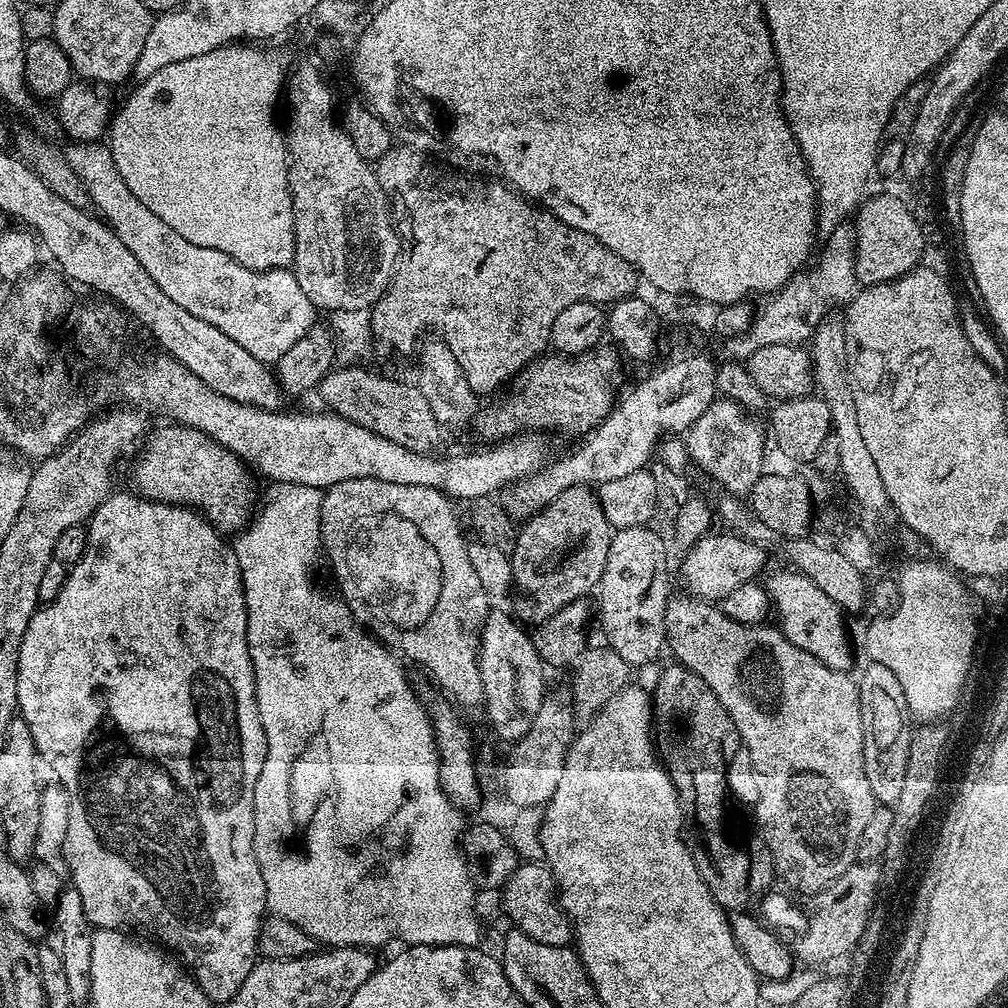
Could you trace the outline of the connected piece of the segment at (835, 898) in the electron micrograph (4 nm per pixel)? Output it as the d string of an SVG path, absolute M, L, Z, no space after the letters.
M857 862L846 869L829 888L823 888L815 893L816 905L812 908L812 917L806 920L803 929L804 941L798 948L798 956L809 965L828 964L839 956L847 957L862 938L862 929L868 912L868 905L874 901L873 889L876 885L876 875L879 867L872 862Z

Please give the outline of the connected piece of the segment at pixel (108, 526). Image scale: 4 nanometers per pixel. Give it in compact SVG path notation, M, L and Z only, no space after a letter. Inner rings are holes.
M113 494L113 495L111 495L111 496L109 496L109 497L108 497L108 499L107 499L107 500L105 500L105 501L104 501L104 503L103 503L103 504L101 504L101 505L100 505L100 507L99 507L99 508L97 508L97 509L96 509L96 511L95 511L95 512L93 512L93 513L92 513L92 519L91 519L91 520L89 520L89 521L87 521L87 524L86 524L86 531L87 531L87 534L88 534L88 549L87 549L87 550L86 550L86 551L84 551L84 553L83 553L83 554L82 554L82 558L81 558L81 559L80 559L80 561L78 561L78 562L77 562L77 563L76 563L76 564L74 564L74 565L71 565L71 567L69 567L69 568L68 568L68 569L67 569L67 572L66 572L66 575L65 575L65 578L64 578L64 584L63 584L63 585L62 585L62 586L61 586L61 590L60 590L60 592L59 592L59 593L58 593L58 595L57 595L57 596L56 596L56 597L55 597L55 598L54 598L54 599L53 599L53 600L49 600L49 601L47 601L47 603L45 603L45 604L44 604L44 605L43 605L43 606L40 606L40 607L37 607L37 610L36 610L36 613L34 613L34 615L33 615L33 616L32 616L32 617L31 617L31 618L30 618L30 626L26 626L26 634L25 634L25 635L24 635L24 637L23 637L23 638L22 638L22 646L21 646L21 647L20 647L20 653L19 653L19 654L18 654L18 666L17 666L17 667L16 667L16 706L17 706L17 709L18 709L18 716L19 716L19 719L22 719L22 720L24 720L24 721L26 721L26 722L27 722L27 723L28 723L28 729L29 729L29 730L30 730L30 734L31 734L31 735L32 735L32 737L33 737L33 738L34 738L34 746L35 746L35 747L36 747L36 751L37 751L37 753L38 753L38 756L39 756L39 759L40 759L40 760L41 760L41 761L43 761L43 763L44 763L44 760L45 760L45 762L46 762L46 763L48 763L48 768L49 768L49 770L50 770L50 771L52 771L52 772L53 772L53 774L54 774L54 775L56 775L56 776L57 776L57 778L58 778L58 779L60 779L60 780L61 780L61 782L62 782L62 783L64 783L64 788L65 788L65 790L66 790L66 791L68 791L68 817L66 817L66 840L65 840L65 846L64 846L64 850L63 850L63 852L64 852L64 854L65 854L65 855L66 855L66 857L67 857L67 859L68 859L68 866L69 866L69 877L70 877L70 884L71 884L71 887L73 887L73 888L76 888L76 889L77 889L77 890L78 890L78 894L79 894L79 895L80 895L80 897L81 897L81 898L82 898L82 906L83 906L83 907L84 907L84 912L85 912L85 913L86 913L86 915L88 915L88 922L89 922L89 925L92 925L92 926L95 926L95 927L96 927L96 928L119 928L119 929L121 929L121 930L132 930L132 929L128 929L128 928L145 928L145 930L146 930L146 931L148 931L148 932L149 932L149 934L150 934L150 935L152 935L152 936L157 936L157 938L158 938L158 939L160 939L160 940L161 940L161 942L160 942L160 941L159 941L159 943L160 943L160 944L161 944L161 945L164 945L164 944L169 944L169 946L168 946L168 945L164 945L164 946L167 946L167 947L168 947L168 948L169 948L169 949L171 949L171 951L172 951L172 952L173 952L173 953L176 953L176 952L180 952L180 953L176 953L176 954L178 954L178 956L179 956L179 959L180 959L180 960L181 960L181 961L183 961L183 963L184 963L184 964L185 964L185 965L187 965L187 967L188 967L188 968L189 968L189 969L190 969L190 971L191 971L191 973L192 973L192 975L193 975L193 976L195 976L195 977L196 977L196 985L197 985L197 986L199 986L199 987L200 987L200 988L201 988L201 990L203 990L203 992L205 992L205 993L206 993L206 994L207 994L207 995L208 995L208 998L209 998L209 1000L211 1000L211 1001L212 1001L212 1003L213 1003L213 1005L216 1005L216 1006L224 1006L224 1005L227 1005L227 1003L228 1003L228 1001L229 1001L229 1000L233 1000L233 999L234 999L234 998L235 998L235 996L236 996L236 995L237 995L237 994L238 994L238 990L239 990L239 989L240 989L240 987L241 987L241 986L242 986L242 984L243 984L243 983L244 983L244 982L246 982L246 978L247 978L247 977L248 977L248 975L249 975L249 974L250 974L250 972L251 972L251 970L252 970L252 968L253 968L253 966L254 966L254 965L256 965L256 963L257 963L257 962L258 962L258 949L259 949L259 946L260 946L260 936L261 936L261 929L262 929L262 925L263 925L263 924L264 924L264 923L265 923L265 920L266 920L266 909L267 909L267 906L268 906L268 903L267 903L267 902L266 902L266 882L265 882L265 881L264 881L264 879L263 879L263 878L262 878L262 870L261 870L261 869L260 869L260 863L259 863L259 862L258 862L258 858L257 858L257 857L256 857L256 843L255 843L255 842L254 842L254 786L258 786L258 774L262 774L262 773L263 773L263 772L265 772L265 771L266 771L266 765L267 765L267 764L268 764L268 749L269 749L269 746L268 746L268 739L267 739L267 738L266 738L266 734L265 734L265 733L264 733L264 731L263 731L263 730L262 730L262 722L261 722L261 721L260 721L260 715L259 715L259 714L258 714L258 706L257 706L257 705L256 705L256 681L255 681L255 679L254 679L254 677L253 677L253 675L252 675L252 673L251 673L251 671L250 671L250 668L249 668L249 665L248 665L248 664L247 664L247 663L246 663L246 652L245 652L245 649L244 649L244 647L245 647L245 645L247 645L247 642L248 642L248 615L247 615L247 614L246 614L246 602L245 602L245 601L244 601L244 577L243 577L243 575L242 575L242 573L241 573L241 570L240 570L240 563L239 563L239 562L238 562L238 558L237 558L237 557L236 557L236 550L235 550L235 547L233 547L233 545L232 545L232 544L231 544L231 543L229 543L229 541L228 541L228 544L227 544L227 542L226 542L226 541L224 541L224 540L227 540L227 539L225 539L225 537L224 537L224 536L223 536L223 535L221 535L221 533L219 533L219 532L217 532L217 531L216 531L216 529L215 529L215 528L213 528L213 527L212 527L212 525L211 525L211 524L209 524L209 523L208 523L208 521L207 521L207 520L205 520L205 519L204 519L204 517L203 517L203 516L201 516L201 515L200 515L200 513L199 513L199 511L196 511L196 510L193 510L193 509L191 509L191 508L185 508L185 507L184 507L184 505L183 505L183 504L163 504L163 503L162 503L162 502L158 502L158 501L157 501L157 500L145 500L145 499L144 499L144 497L143 497L143 496L141 496L141 495L139 495L139 494L131 494L131 495L132 495L132 496L119 496L119 494Z

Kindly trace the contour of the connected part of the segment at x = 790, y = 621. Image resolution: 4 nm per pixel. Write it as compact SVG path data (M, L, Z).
M795 570L787 571L767 573L766 591L771 607L780 611L780 631L788 641L810 654L822 666L835 672L848 672L852 664L852 644L848 641L847 630L844 629L845 613L838 602L830 598L830 594L814 586L810 578Z

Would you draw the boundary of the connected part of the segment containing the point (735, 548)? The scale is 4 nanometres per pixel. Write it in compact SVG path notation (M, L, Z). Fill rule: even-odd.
M709 534L701 537L683 553L684 561L680 564L680 576L684 579L683 591L697 600L723 602L726 594L738 590L738 586L755 581L756 575L765 571L765 549L741 536L723 535Z

